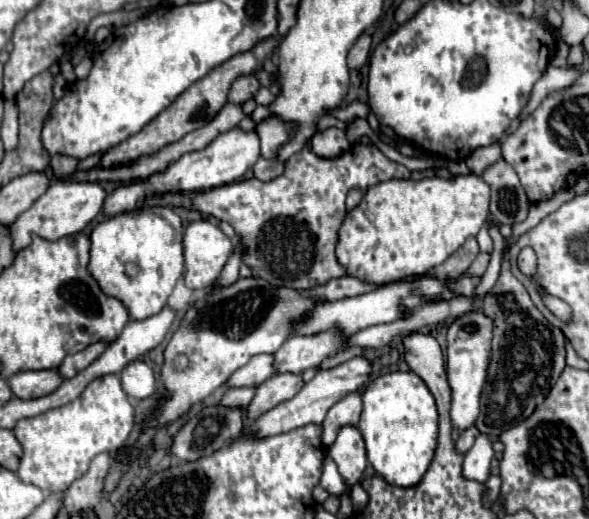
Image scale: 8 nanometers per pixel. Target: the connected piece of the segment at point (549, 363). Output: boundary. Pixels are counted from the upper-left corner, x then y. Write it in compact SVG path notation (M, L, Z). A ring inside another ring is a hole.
M508 245L502 257L502 271L496 285L484 297L482 313L494 321L492 353L486 385L480 397L476 429L496 439L502 431L524 421L548 395L566 367L566 337L534 307L524 285L510 273Z

